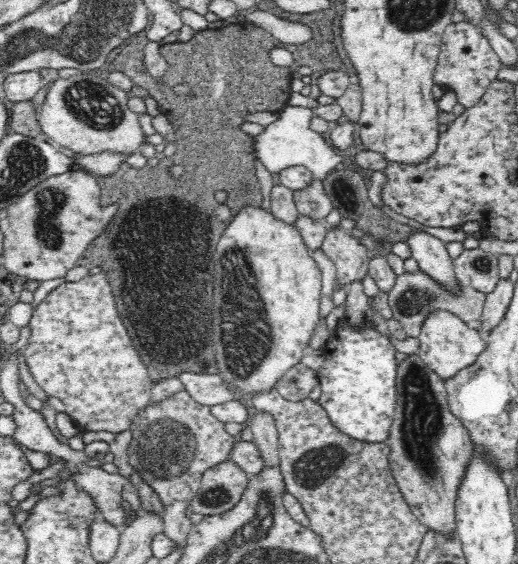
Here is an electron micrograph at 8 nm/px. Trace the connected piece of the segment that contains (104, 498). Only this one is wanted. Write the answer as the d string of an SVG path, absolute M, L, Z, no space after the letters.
M83 467L71 476L71 481L78 490L92 497L102 520L120 530L128 526L129 512L122 507L122 491L132 489L129 479L118 473L108 473L100 467Z

